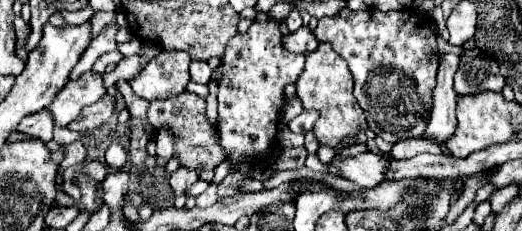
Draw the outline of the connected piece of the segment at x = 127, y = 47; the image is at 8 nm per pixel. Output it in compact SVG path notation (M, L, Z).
M133 38L128 42L118 43L117 50L127 57L138 53L141 47L142 42L137 38Z

